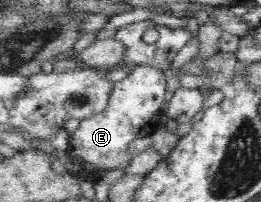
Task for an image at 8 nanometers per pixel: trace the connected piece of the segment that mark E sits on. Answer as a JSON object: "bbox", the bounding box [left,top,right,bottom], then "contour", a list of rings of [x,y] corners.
{"bbox":[68,66,167,173],"contour":[[[151,66],[135,67],[125,78],[115,81],[109,92],[107,107],[103,112],[80,122],[79,129],[72,134],[68,152],[76,161],[96,166],[100,173],[125,168],[131,157],[125,153],[127,144],[135,138],[151,136],[151,132],[163,123],[161,109],[167,92],[163,71]]]}

